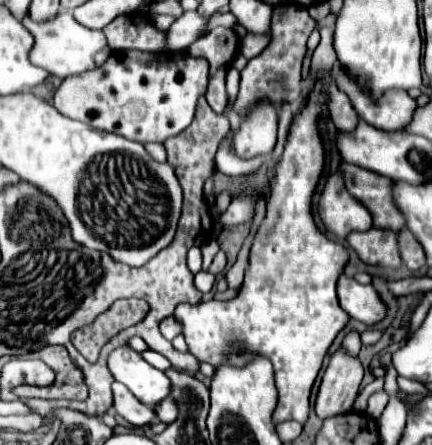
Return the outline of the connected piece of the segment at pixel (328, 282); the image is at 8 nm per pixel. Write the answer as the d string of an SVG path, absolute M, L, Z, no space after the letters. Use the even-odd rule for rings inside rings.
M316 91L310 97L310 103L294 115L288 143L284 149L284 155L274 169L274 185L268 199L266 217L258 229L258 235L254 237L252 249L250 249L250 265L244 277L244 285L240 293L230 301L200 301L196 305L180 303L174 311L174 319L182 327L182 335L186 339L188 351L198 361L208 361L210 365L218 365L224 361L240 363L240 357L236 349L232 349L232 341L240 341L246 345L248 353L260 353L272 359L274 365L274 377L276 377L276 389L278 389L278 405L274 409L274 423L280 421L298 421L306 423L308 419L308 407L310 407L310 387L314 385L318 371L322 367L322 359L326 351L330 349L334 337L344 329L348 323L348 313L340 307L336 297L336 281L348 261L348 251L340 245L330 241L326 235L318 231L314 225L310 207L312 207L312 195L316 189L316 183L322 173L324 165L324 147L320 141L320 133L316 127L318 115L324 107L324 95Z

